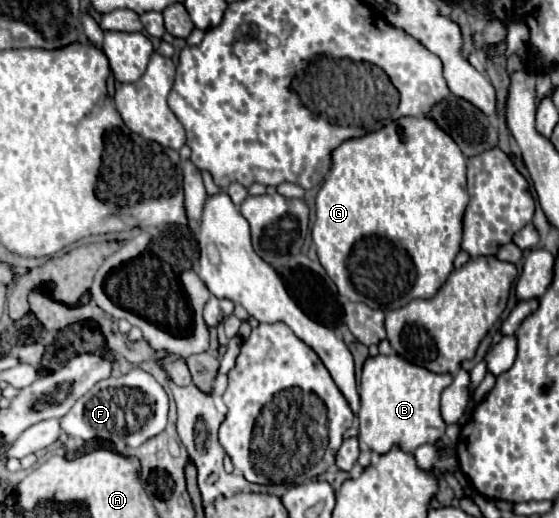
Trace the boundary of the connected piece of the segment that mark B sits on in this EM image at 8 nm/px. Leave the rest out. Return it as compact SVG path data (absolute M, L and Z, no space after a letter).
M397 353L369 357L359 385L359 439L375 453L387 453L393 445L399 445L403 451L415 451L423 443L435 443L445 435L447 425L439 413L439 399L451 381L449 373L433 373Z

